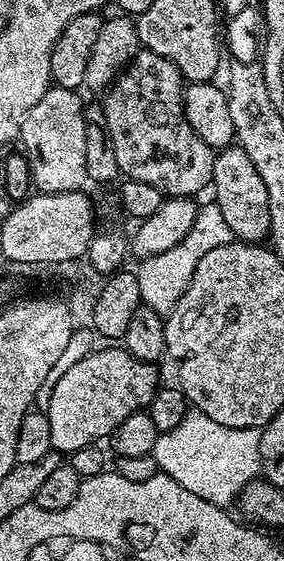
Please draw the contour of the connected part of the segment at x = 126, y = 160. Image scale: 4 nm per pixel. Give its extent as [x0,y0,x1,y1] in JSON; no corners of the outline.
[102,49,216,197]

